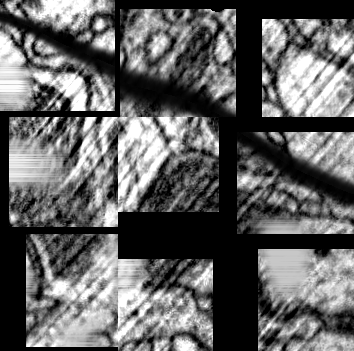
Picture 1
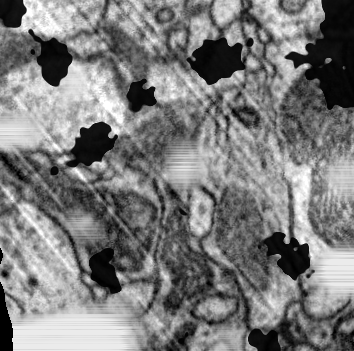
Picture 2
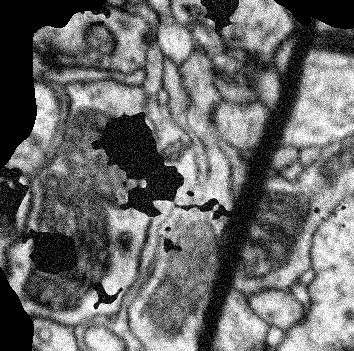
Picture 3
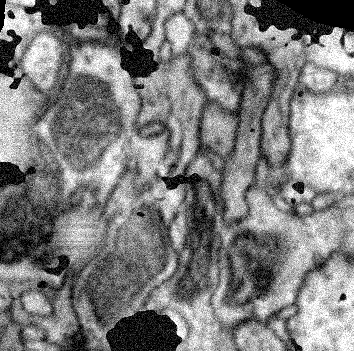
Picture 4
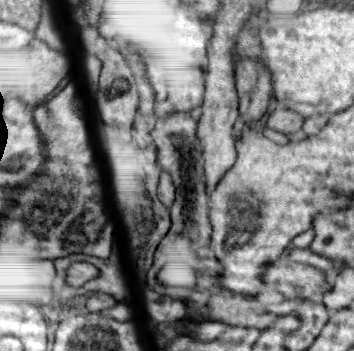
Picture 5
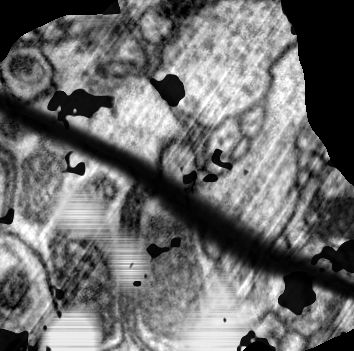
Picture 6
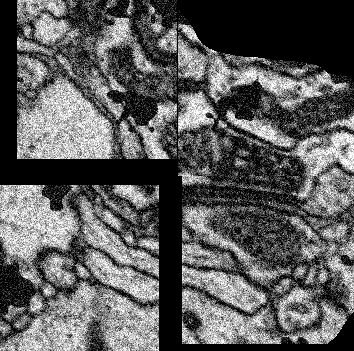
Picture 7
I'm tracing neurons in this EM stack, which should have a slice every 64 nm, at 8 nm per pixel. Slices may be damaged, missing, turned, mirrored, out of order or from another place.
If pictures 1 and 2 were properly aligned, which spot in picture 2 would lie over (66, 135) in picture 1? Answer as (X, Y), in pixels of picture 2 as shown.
(322, 191)

